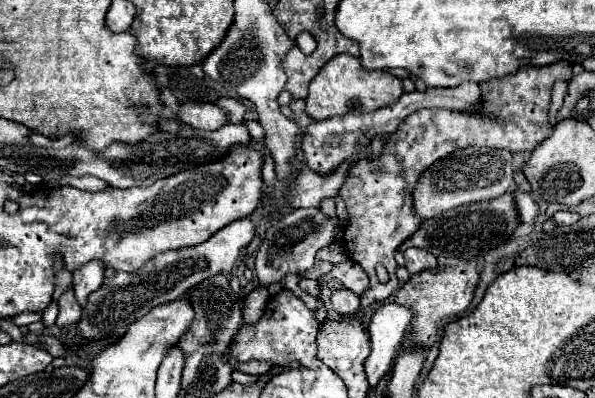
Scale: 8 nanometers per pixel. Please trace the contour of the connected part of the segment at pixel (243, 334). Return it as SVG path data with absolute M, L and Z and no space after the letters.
M280 290L276 296L270 296L264 316L256 324L242 324L234 336L234 342L230 344L230 350L238 362L262 360L270 362L272 366L286 366L298 360L302 366L314 366L318 328L320 322L314 318L314 312L308 310L292 290Z

